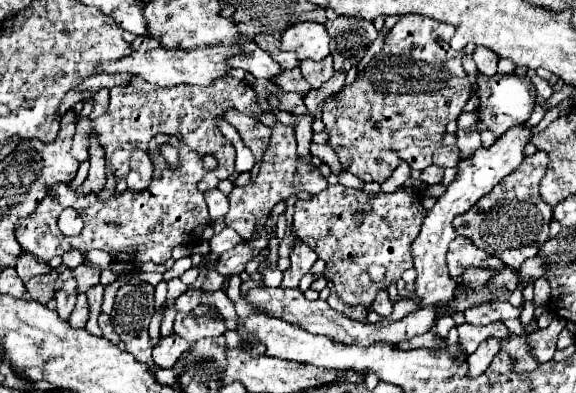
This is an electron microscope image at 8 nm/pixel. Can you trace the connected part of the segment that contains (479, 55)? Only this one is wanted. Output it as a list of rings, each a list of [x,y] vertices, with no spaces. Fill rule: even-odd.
[[[478,46],[474,52],[474,62],[478,66],[478,72],[484,76],[492,76],[496,74],[496,64],[498,64],[498,56],[492,50],[486,50],[484,46]]]

